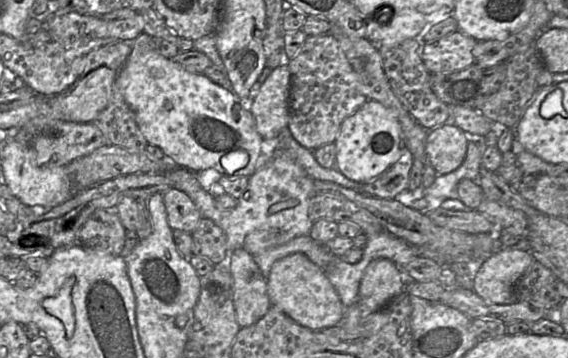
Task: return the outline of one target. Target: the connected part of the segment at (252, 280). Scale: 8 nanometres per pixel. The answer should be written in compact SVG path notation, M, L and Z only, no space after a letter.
M242 248L230 253L231 294L236 319L241 328L261 319L271 308L267 279L253 256Z

